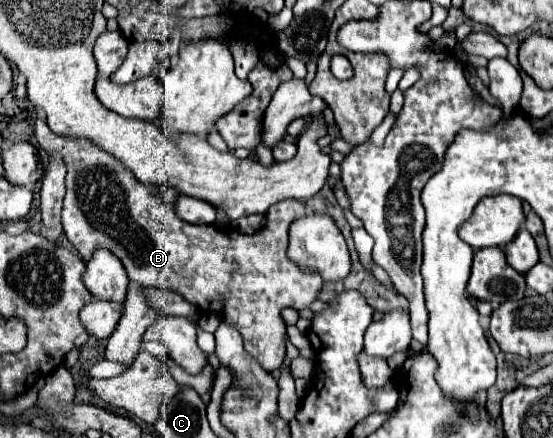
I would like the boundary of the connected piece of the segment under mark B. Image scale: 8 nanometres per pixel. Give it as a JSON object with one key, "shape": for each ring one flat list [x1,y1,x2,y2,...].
{"shape":[[41,120,35,122,35,136,41,148,47,154,57,154,63,158,67,168,67,194,63,202,63,230,69,242,79,250,83,260,89,260,93,250,109,248,123,262,129,280,139,282,143,286,157,286,165,290,173,290,181,294,185,300,203,310,219,312,227,322,231,322,243,336,245,352,255,358,263,370,273,372,283,364,285,358,285,322,281,318,283,308,303,310,309,308,321,290,321,276,317,270,301,270,295,262,289,260,289,226,295,218,305,216,305,206,297,200,283,200,273,204,267,210,267,226,255,234,241,234,237,230,215,230,213,226,195,226,177,218,175,200,179,192,169,186,141,184,135,174,105,154,105,150,97,150,93,142,85,142,85,138,65,138,61,134,53,134,49,126]]}

